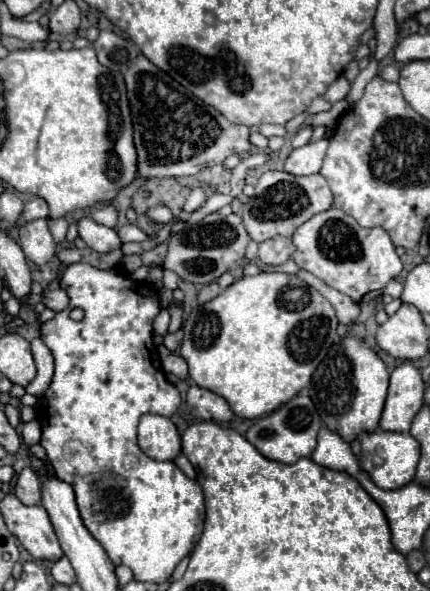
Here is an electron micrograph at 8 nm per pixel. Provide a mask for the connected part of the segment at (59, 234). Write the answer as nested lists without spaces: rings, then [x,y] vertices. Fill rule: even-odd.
[[[57,218],[57,220],[47,220],[47,222],[49,222],[49,230],[51,230],[55,242],[57,244],[65,242],[65,234],[67,234],[67,228],[69,228],[67,220],[65,218]]]

